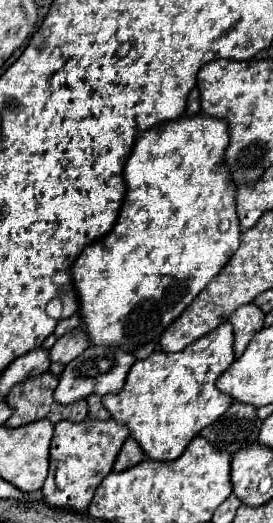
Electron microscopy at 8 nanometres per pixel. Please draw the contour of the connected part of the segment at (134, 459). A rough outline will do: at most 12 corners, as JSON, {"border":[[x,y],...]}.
{"border":[[127,438],[117,460],[115,472],[123,472],[145,458],[141,446]]}

